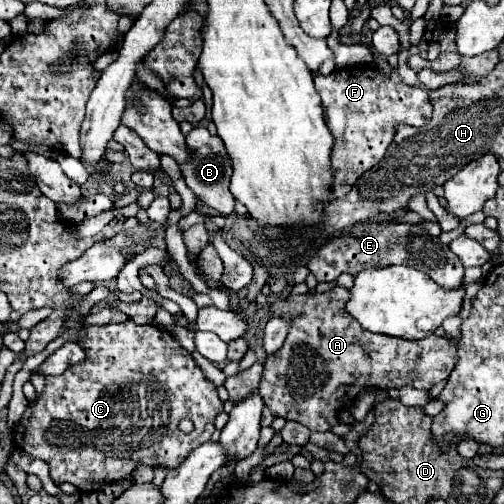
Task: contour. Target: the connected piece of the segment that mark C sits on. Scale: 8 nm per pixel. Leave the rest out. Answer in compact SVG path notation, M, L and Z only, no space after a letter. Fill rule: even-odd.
M128 319L128 321L124 321L124 323L86 325L84 331L86 331L86 335L84 335L84 339L80 341L80 345L84 347L84 351L88 349L88 351L86 351L86 359L80 361L80 363L76 363L76 365L72 365L72 367L68 367L68 369L66 369L62 375L58 375L58 377L46 377L46 387L44 387L44 391L42 391L40 401L38 401L36 405L30 405L28 411L26 411L26 415L22 417L22 421L16 423L16 427L14 427L14 439L16 439L16 443L18 443L18 447L20 447L24 453L28 453L28 455L46 461L48 467L50 467L50 477L52 477L54 483L64 483L64 481L68 481L68 483L72 483L72 485L74 485L76 489L80 489L80 491L98 491L100 485L104 485L104 483L114 483L114 481L126 479L128 475L132 475L132 471L134 471L140 463L144 463L144 465L148 465L148 467L166 467L166 469L174 469L174 467L178 467L178 465L190 455L192 449L196 449L198 445L210 441L210 437L212 437L212 433L214 433L214 419L216 419L216 415L222 411L222 401L218 399L216 385L204 377L202 369L196 365L196 361L192 359L192 355L190 355L186 349L178 347L178 343L176 343L166 331L162 331L162 329L154 327L154 325L136 325L132 319ZM182 419L190 419L190 421L194 423L194 431L192 431L192 433L182 433L182 431L178 429L178 423L180 423Z

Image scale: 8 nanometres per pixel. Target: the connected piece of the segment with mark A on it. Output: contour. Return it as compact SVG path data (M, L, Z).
M334 287L326 293L290 295L286 299L276 299L270 305L272 317L292 315L286 343L278 353L268 355L260 381L260 395L274 417L298 421L310 431L330 431L338 425L342 407L350 407L362 389L400 389L412 385L428 391L436 383L448 379L456 367L460 315L443 321L442 327L450 339L430 335L422 341L398 341L396 337L366 333L366 329L346 313L344 307L348 299L348 289Z

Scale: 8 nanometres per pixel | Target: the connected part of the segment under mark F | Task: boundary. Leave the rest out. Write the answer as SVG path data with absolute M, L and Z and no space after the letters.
M356 65L336 69L330 75L314 77L316 91L322 97L326 125L336 137L332 151L334 169L334 197L346 197L368 169L378 165L392 143L394 127L398 123L422 127L430 121L432 105L428 93L420 87L410 87L406 83L394 83L388 75L382 75L374 65Z

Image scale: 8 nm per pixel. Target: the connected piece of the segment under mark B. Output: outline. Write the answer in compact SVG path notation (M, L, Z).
M194 127L188 135L186 135L186 143L188 147L194 151L194 155L190 157L188 163L180 165L180 171L186 179L186 185L194 191L194 195L210 209L214 209L220 215L230 215L234 211L234 197L228 189L230 185L230 175L232 175L232 165L230 165L230 157L226 153L226 147L222 143L222 139L216 135L210 135L206 127Z

